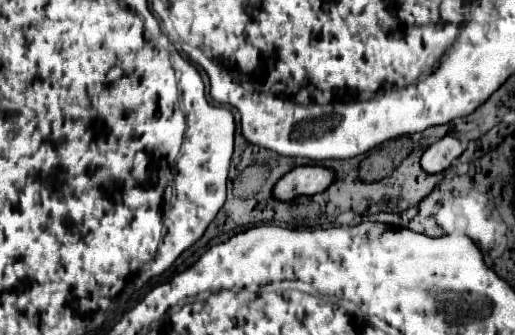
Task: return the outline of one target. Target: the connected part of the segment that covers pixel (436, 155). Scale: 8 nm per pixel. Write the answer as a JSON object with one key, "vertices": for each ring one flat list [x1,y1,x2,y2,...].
{"vertices":[[444,136,442,140,434,142,434,144,424,152,420,164,422,164,422,168,424,168,426,172,438,174,438,172,446,170,446,168,452,164,452,160,460,158,462,152,464,152,464,148,462,148,462,144,460,144,458,138,454,138,454,136]]}

